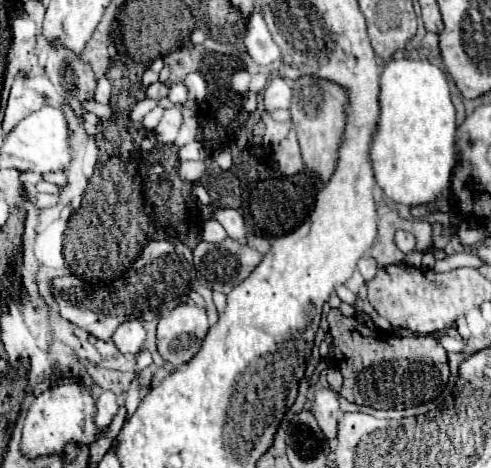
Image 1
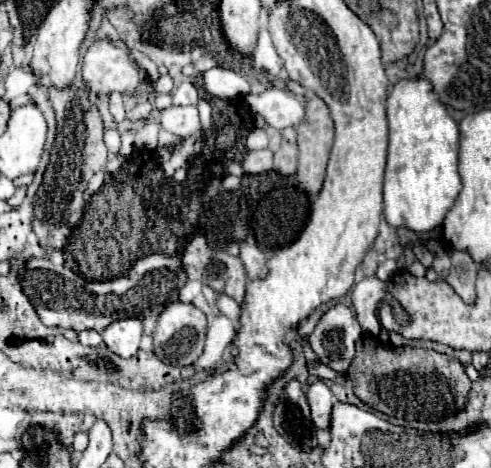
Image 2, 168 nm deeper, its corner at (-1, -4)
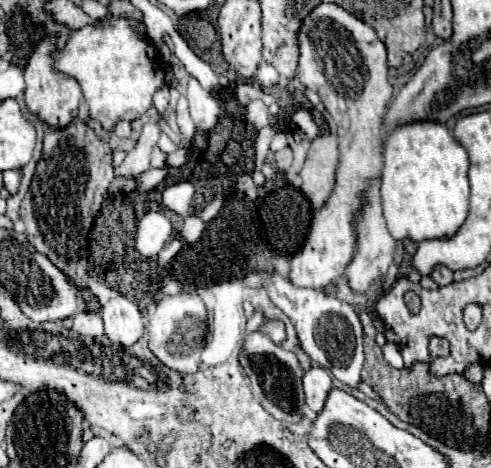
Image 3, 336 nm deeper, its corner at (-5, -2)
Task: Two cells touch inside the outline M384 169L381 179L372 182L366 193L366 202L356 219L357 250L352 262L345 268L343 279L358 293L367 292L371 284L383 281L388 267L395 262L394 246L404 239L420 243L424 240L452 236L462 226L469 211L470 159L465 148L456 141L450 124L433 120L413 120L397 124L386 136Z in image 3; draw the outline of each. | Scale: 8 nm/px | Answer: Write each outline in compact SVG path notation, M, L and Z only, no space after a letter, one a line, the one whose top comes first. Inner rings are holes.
M413 120L397 124L386 136L384 169L381 181L381 206L390 235L400 243L404 239L420 243L424 240L452 236L462 226L469 211L470 159L465 148L456 141L450 124L433 120Z
M376 179L372 182L370 189L366 193L366 202L362 212L356 219L357 234L357 250L352 258L352 262L345 268L343 279L345 279L350 288L358 293L367 292L371 284L383 281L388 267L395 262L394 246L398 246L399 242L394 241L388 231L386 220L383 215L381 206L381 181Z

